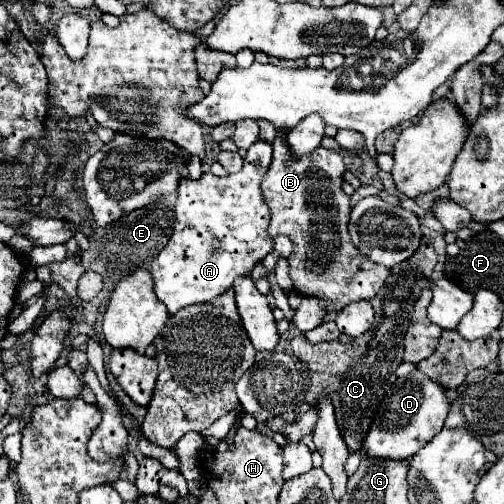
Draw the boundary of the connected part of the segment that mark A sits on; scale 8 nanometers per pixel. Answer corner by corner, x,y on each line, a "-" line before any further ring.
257,141
249,147
243,169
235,175
215,177
211,173
203,173
201,179
183,177
179,183
179,197
175,203
175,225
173,233
163,247
163,251
155,257
151,265
151,275
155,283
155,295
167,305
169,313
175,315
179,309
207,303
223,291
227,291
233,281
241,275
249,275
257,261
261,261
267,253
273,251
273,239
267,235
269,211
261,197
261,179
271,163
271,143

